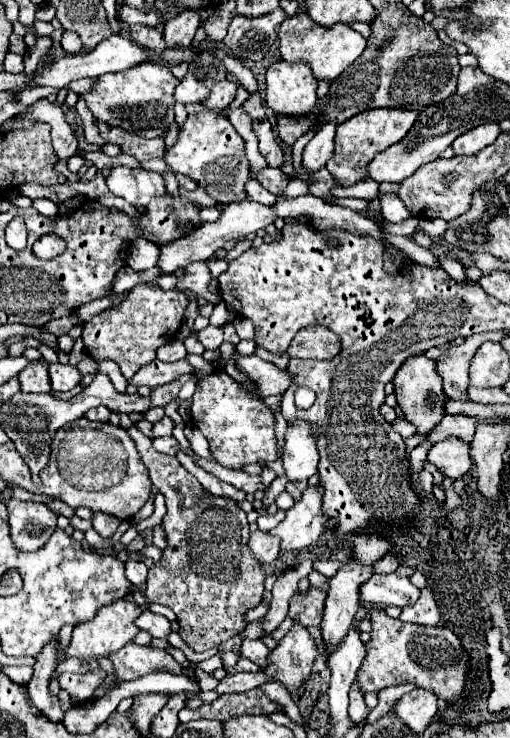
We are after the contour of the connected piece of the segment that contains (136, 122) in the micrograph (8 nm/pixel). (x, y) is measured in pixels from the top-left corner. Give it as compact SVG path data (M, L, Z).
M144 62L128 72L100 76L98 80L90 92L82 94L96 120L144 138L166 136L170 124L174 124L174 88L180 82L166 64Z

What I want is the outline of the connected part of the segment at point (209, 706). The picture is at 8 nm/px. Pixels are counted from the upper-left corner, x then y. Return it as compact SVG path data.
M260 688L248 690L242 694L222 694L214 702L204 702L196 714L198 718L208 718L208 720L232 720L244 714L272 714L278 712L280 706L274 704Z

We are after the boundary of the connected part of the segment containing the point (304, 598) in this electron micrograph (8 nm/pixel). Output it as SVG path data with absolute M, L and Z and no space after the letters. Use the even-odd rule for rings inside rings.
M310 588L308 594L294 594L290 600L288 618L302 626L320 626L326 594L318 588Z

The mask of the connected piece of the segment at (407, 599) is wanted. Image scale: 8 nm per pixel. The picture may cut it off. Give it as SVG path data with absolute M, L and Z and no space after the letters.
M374 574L370 580L360 584L358 588L360 602L374 606L412 606L420 590L406 578L398 574Z

